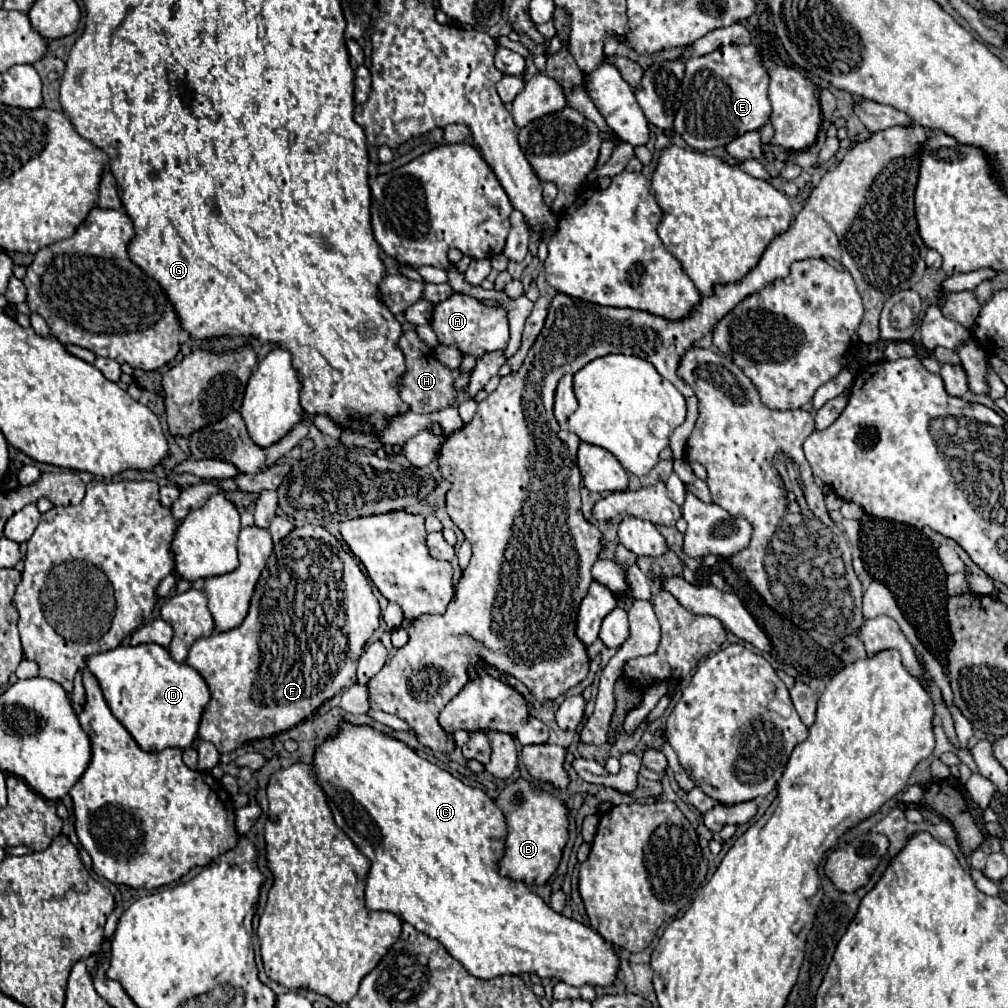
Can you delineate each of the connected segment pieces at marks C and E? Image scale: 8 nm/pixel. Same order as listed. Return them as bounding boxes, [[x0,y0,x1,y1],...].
[[314,725,618,987],[674,43,770,151]]

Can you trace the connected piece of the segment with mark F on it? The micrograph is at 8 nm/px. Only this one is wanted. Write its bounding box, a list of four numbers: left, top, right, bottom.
[186,525,380,753]

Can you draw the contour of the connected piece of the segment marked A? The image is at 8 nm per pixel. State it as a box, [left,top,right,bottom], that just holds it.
[432,293,510,359]

